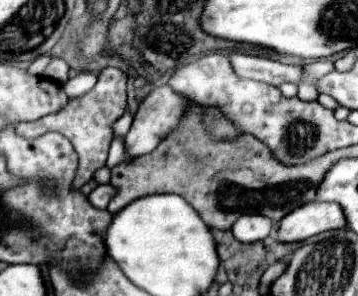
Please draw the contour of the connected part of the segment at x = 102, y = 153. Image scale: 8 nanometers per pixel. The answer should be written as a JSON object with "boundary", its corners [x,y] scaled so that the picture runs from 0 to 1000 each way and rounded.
{"boundary":[[[291,230],[274,250],[274,277],[251,311],[196,338],[184,351],[184,365],[173,365],[156,385],[140,385],[140,392],[98,412],[50,416],[45,449],[89,470],[123,453],[123,446],[151,439],[151,446],[173,446],[184,466],[229,466],[229,493],[207,493],[212,520],[223,534],[223,574],[207,601],[207,642],[218,642],[246,608],[263,601],[263,581],[274,568],[285,568],[296,554],[302,500],[313,480],[313,419],[346,385],[346,372],[352,372],[352,250],[335,230]]]}

